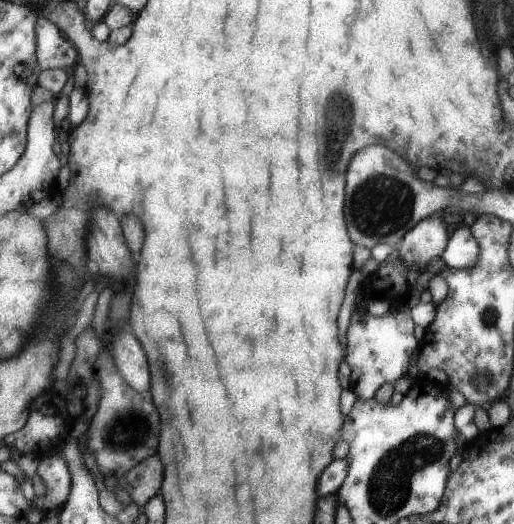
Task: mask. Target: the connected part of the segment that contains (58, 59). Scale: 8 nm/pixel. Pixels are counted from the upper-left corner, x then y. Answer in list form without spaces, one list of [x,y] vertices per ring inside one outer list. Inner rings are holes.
[[[39,17],[37,20],[37,39],[38,63],[41,70],[69,68],[77,60],[78,52],[69,38],[64,38],[58,25],[47,17]]]

